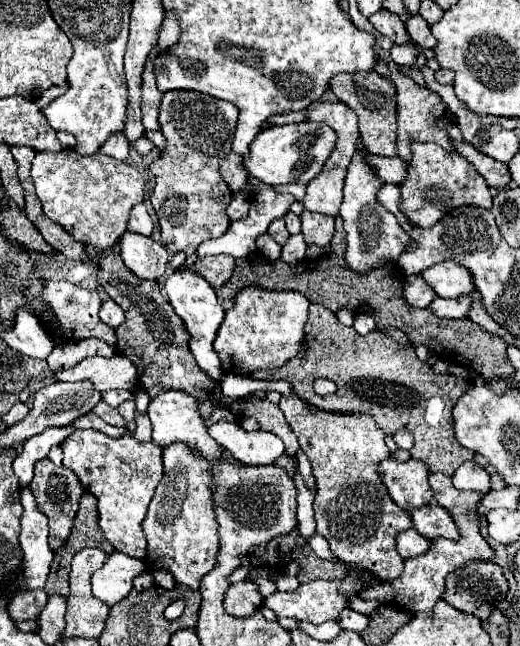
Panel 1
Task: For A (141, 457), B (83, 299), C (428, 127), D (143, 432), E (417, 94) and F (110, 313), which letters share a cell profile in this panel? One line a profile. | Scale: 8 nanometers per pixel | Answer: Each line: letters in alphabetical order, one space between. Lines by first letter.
A
B
C E
D
F

